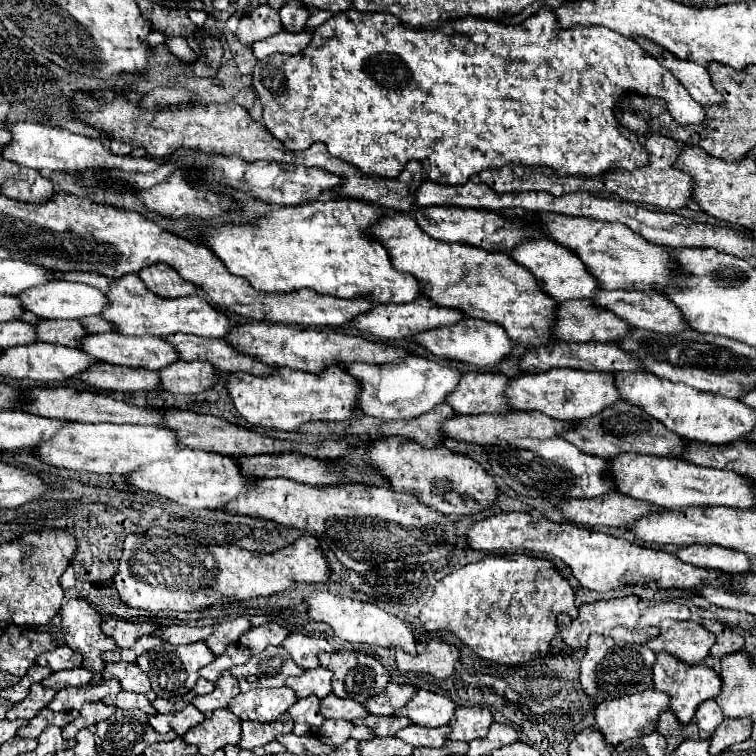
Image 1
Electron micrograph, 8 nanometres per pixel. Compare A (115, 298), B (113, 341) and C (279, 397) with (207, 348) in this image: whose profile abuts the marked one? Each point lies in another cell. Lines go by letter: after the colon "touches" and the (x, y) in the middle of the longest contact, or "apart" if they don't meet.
A: touches (194, 334)
B: touches (172, 346)
C: touches (252, 374)

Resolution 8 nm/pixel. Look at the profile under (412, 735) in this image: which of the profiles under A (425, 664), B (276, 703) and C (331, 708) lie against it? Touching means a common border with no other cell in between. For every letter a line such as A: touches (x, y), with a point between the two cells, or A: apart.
A: apart
B: apart
C: apart

